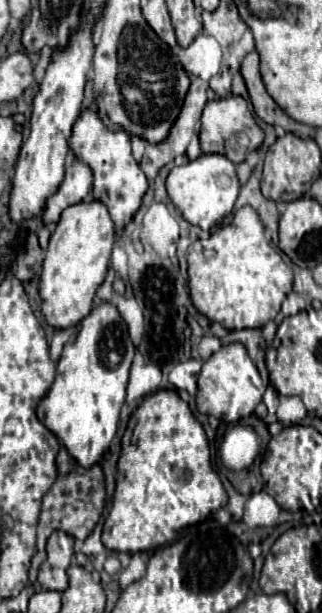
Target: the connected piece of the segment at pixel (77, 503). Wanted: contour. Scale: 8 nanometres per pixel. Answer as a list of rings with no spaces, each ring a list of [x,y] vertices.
[[[61,447],[55,465],[57,465],[57,479],[43,497],[43,507],[39,517],[39,547],[41,547],[41,537],[43,539],[49,537],[51,531],[55,529],[61,529],[71,537],[75,537],[77,541],[83,541],[93,531],[105,505],[105,483],[103,483],[105,477],[99,463],[95,463],[93,467],[81,467],[67,453],[67,449]]]

